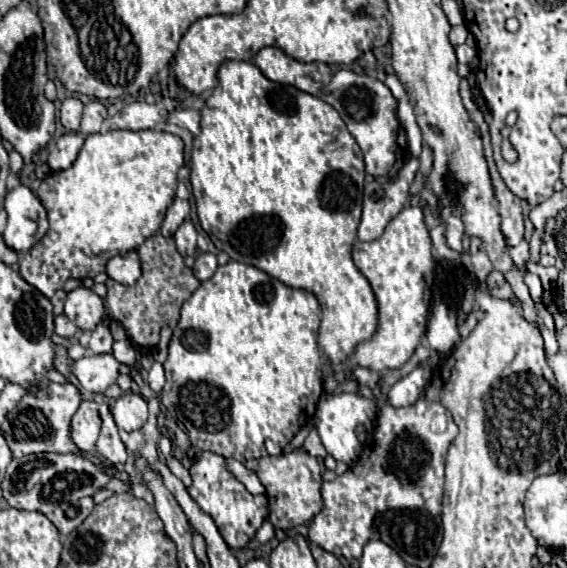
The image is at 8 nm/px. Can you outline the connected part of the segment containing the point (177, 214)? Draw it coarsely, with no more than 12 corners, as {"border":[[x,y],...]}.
{"border":[[188,200],[172,202],[160,234],[174,236],[190,212]]}

